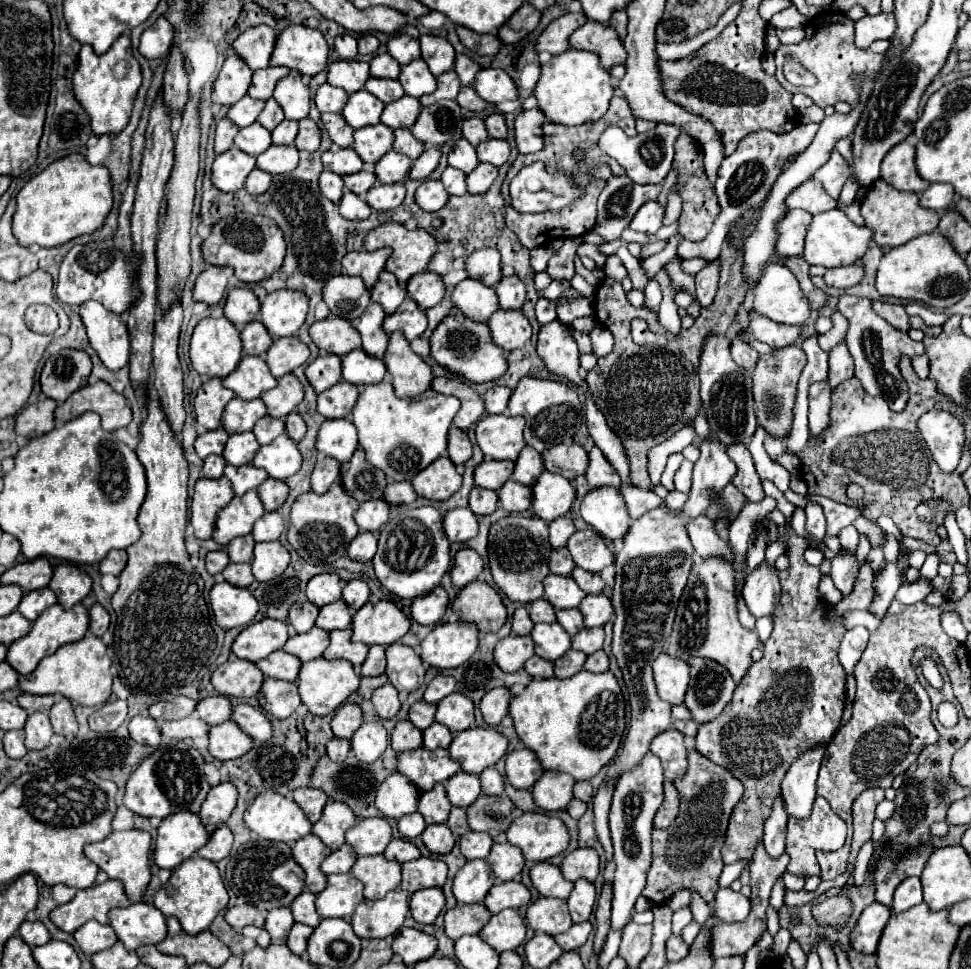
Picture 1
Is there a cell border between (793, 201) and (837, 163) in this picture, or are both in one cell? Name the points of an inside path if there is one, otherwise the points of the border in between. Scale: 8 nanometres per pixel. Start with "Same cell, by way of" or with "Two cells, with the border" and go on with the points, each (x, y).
Two cells, with the border (813, 178), (820, 181), (820, 183), (824, 186), (824, 189), (828, 192), (828, 195), (830, 195), (830, 197), (833, 197), (835, 200), (838, 201)

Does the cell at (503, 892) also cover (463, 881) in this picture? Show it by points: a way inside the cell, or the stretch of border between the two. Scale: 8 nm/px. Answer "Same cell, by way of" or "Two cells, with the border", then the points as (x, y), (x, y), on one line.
Two cells, with the border (483, 902), (486, 898), (486, 895), (488, 894), (488, 891), (490, 891), (490, 889), (495, 884), (497, 884), (497, 882)

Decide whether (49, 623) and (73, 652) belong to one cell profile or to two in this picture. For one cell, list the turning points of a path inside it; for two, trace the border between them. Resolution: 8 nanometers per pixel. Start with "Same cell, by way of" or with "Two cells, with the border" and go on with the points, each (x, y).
Two cells, with the border (21, 676), (30, 675), (30, 673), (34, 672), (34, 669), (38, 668), (42, 659), (56, 653), (62, 645), (81, 641), (89, 632)

